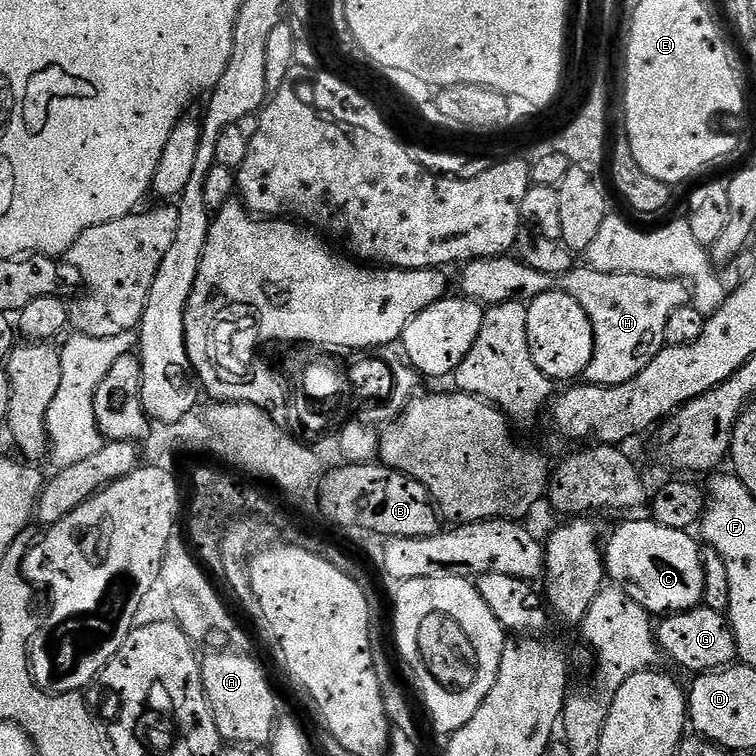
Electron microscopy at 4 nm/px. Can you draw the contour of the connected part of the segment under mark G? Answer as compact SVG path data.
M701 606L676 616L665 616L659 621L655 633L661 653L691 674L715 672L729 667L737 659L736 639L723 612Z

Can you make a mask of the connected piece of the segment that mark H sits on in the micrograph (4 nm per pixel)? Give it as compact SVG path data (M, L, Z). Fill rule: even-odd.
M573 266L566 275L559 277L558 288L586 310L594 330L594 354L583 379L607 388L630 382L630 378L646 370L651 360L666 347L666 321L670 314L690 300L689 285L683 280L599 272L587 266Z

